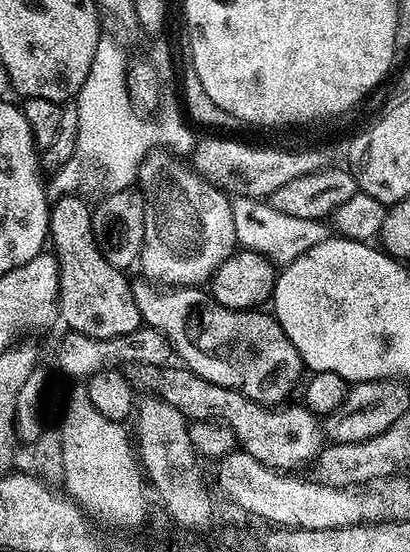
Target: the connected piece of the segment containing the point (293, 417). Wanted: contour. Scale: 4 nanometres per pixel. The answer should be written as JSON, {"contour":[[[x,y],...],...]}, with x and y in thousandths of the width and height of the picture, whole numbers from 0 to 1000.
{"contour":[[[310,659],[302,672],[329,712],[383,717],[429,736],[456,763],[468,761],[551,761],[576,786],[588,817],[615,822],[644,844],[671,851],[717,851],[727,841],[763,835],[790,810],[790,775],[778,755],[754,739],[729,736],[680,736],[646,739],[641,732],[595,721],[576,707],[527,699],[466,674],[451,663],[398,663],[393,659]]]}

